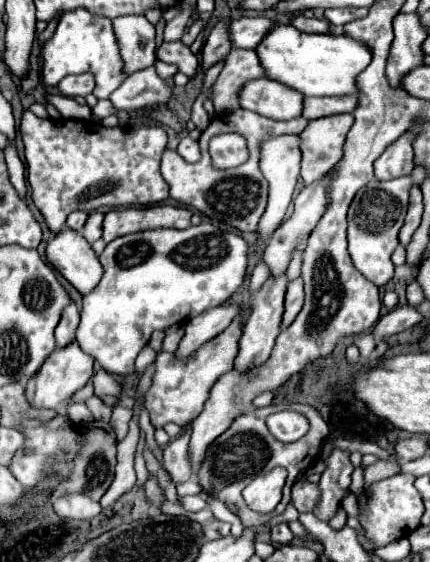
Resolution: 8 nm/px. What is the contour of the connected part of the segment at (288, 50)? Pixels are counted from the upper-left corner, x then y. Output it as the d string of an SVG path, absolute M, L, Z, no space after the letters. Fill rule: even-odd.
M290 24L284 26L274 26L268 36L260 42L260 46L256 48L260 62L266 70L266 76L282 82L294 90L300 90L304 96L350 96L350 94L358 94L358 86L356 86L356 76L370 64L372 60L372 50L370 46L366 46L364 42L348 36L348 34L306 34L296 30Z

